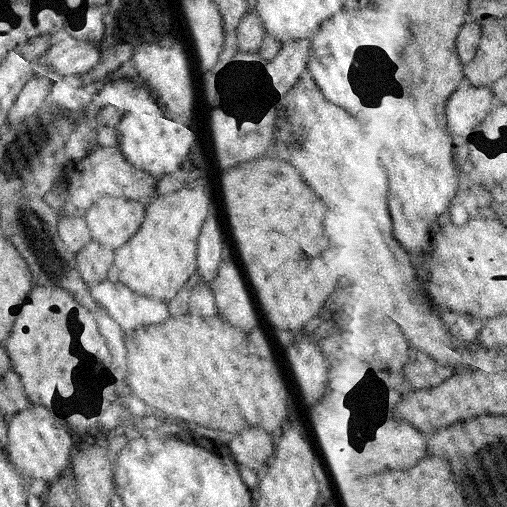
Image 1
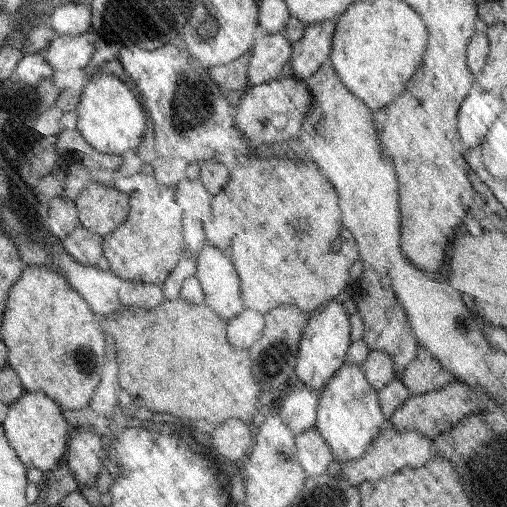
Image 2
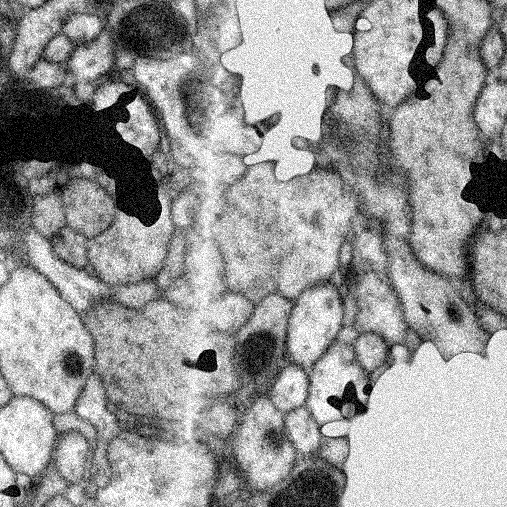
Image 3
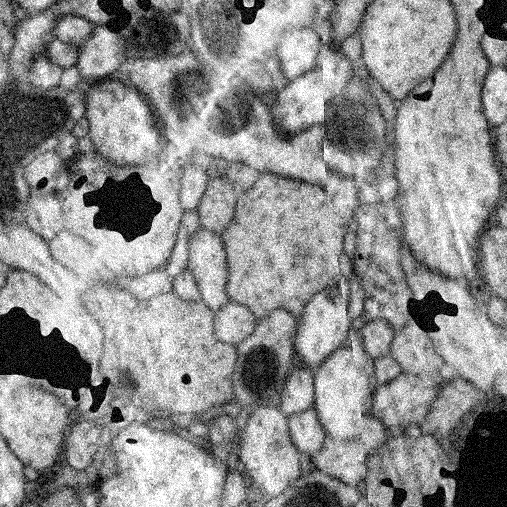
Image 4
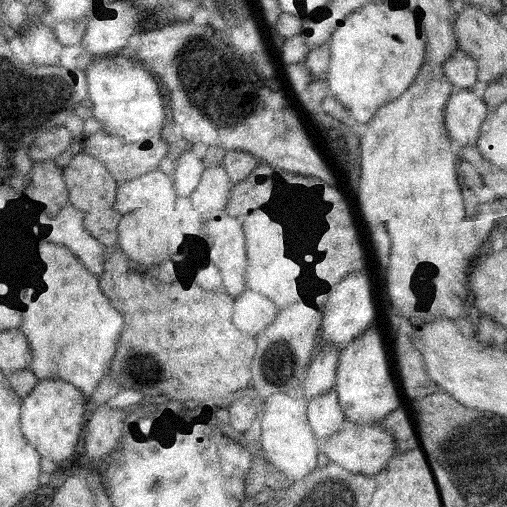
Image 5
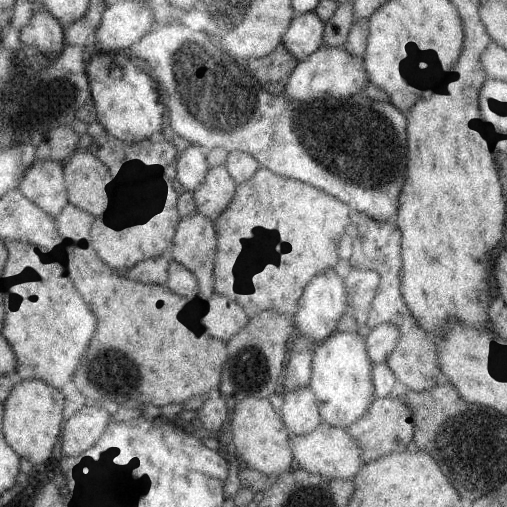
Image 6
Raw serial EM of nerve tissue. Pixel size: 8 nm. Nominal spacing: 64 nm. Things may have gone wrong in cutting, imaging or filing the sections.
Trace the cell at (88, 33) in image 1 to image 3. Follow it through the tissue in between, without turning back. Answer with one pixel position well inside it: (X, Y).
(82, 29)

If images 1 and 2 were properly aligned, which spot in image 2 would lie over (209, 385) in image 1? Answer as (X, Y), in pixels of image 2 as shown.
(193, 378)

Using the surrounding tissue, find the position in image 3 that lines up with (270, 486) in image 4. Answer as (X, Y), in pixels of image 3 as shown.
(264, 473)

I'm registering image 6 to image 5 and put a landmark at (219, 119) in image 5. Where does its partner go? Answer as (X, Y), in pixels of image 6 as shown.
(216, 124)

